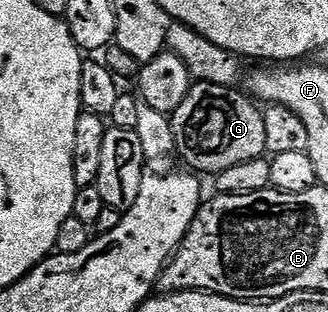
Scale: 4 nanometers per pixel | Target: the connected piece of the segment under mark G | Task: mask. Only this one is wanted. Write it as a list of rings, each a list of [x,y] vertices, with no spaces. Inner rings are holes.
[[[195,82],[170,115],[174,149],[177,154],[179,150],[192,171],[214,176],[225,172],[225,168],[233,168],[233,164],[245,164],[245,160],[257,160],[267,154],[263,110],[246,93],[239,92],[235,88]]]

